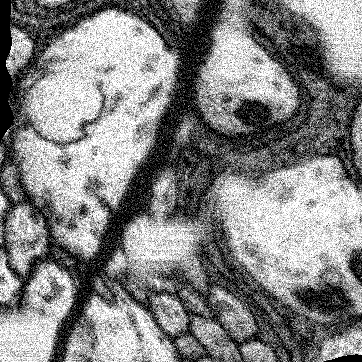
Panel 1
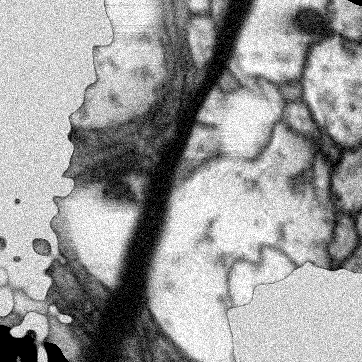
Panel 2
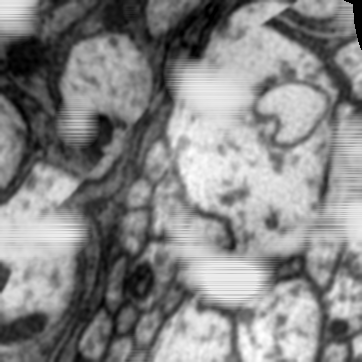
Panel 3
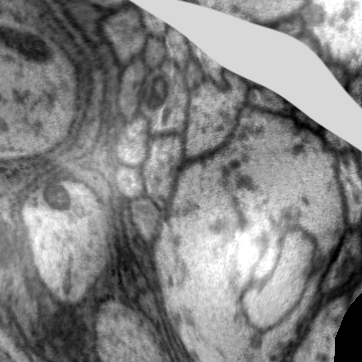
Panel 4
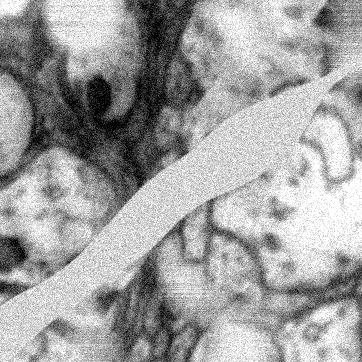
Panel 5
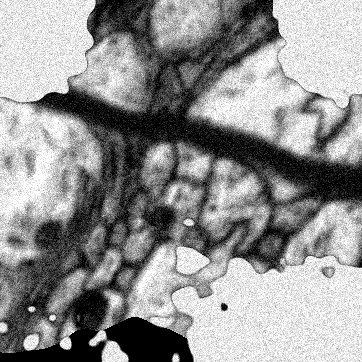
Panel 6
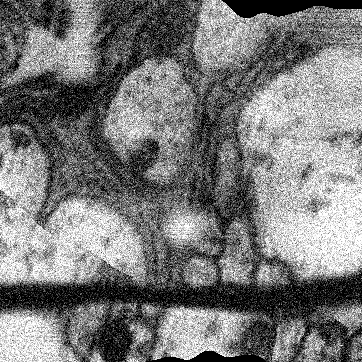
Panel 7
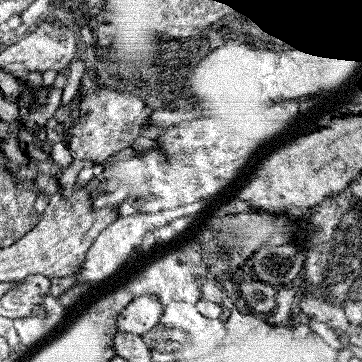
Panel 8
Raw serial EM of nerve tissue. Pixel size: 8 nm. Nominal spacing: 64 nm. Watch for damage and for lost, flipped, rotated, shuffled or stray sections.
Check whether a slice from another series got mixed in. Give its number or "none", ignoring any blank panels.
8

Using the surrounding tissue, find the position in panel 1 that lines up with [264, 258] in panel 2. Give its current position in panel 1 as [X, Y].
[74, 127]

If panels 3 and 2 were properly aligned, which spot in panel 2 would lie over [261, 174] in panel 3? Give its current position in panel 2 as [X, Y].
[266, 214]

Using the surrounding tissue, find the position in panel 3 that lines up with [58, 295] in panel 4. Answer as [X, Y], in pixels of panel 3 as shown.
[105, 35]

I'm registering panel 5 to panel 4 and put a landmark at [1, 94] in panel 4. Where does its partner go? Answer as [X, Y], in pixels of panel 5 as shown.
[43, 222]

